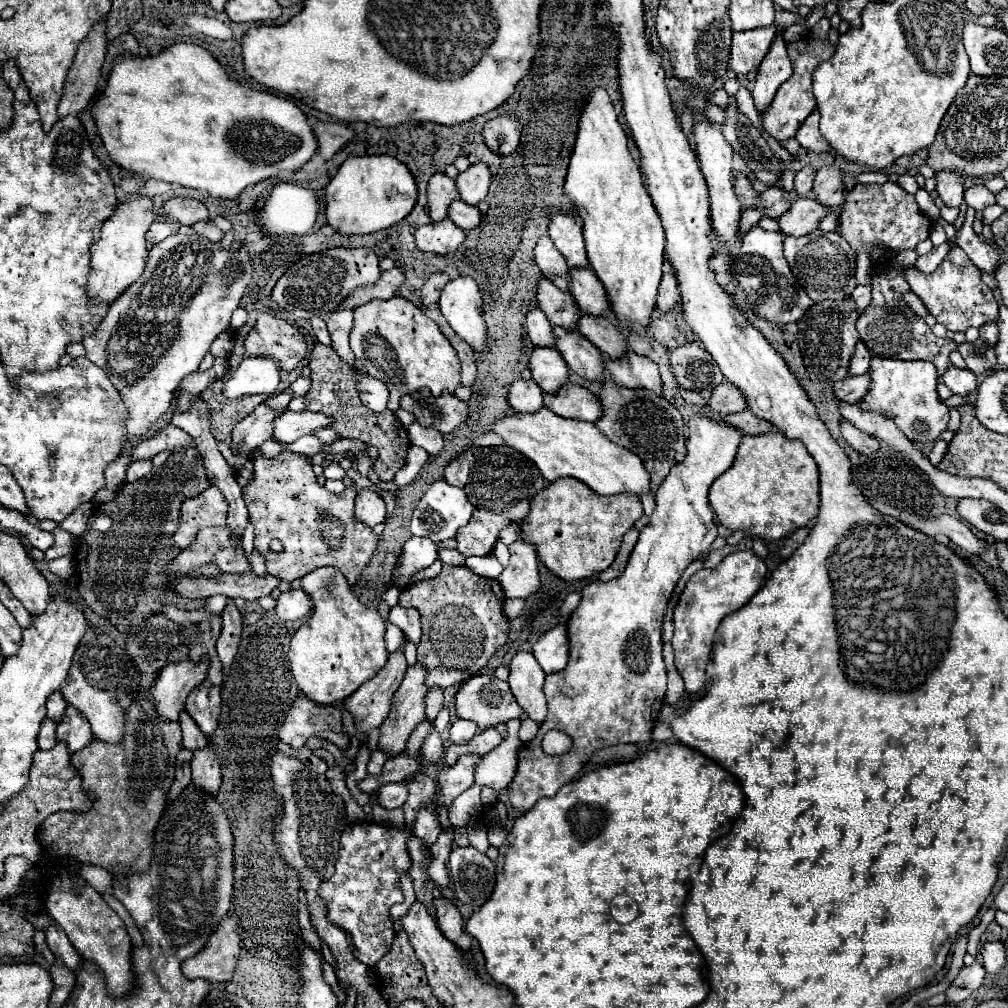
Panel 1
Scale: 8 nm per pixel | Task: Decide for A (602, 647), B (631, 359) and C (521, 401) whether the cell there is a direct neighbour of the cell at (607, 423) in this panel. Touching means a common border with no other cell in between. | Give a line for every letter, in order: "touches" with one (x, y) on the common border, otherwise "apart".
A: touches (685, 452)
B: touches (633, 388)
C: apart

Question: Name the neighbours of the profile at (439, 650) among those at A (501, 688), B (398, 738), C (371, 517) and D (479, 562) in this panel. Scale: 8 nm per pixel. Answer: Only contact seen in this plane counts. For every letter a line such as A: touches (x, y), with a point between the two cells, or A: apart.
A: touches (467, 679)
B: touches (427, 672)
C: apart
D: touches (478, 573)

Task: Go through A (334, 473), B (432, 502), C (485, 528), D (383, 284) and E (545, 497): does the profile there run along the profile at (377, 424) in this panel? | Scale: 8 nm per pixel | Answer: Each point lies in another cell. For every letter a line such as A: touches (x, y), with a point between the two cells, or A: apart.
A: apart
B: apart
C: apart
D: apart
E: apart

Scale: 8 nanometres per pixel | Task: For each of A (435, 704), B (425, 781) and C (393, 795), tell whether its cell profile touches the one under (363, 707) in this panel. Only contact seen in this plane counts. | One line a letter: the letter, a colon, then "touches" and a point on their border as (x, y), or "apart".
A: apart
B: apart
C: apart

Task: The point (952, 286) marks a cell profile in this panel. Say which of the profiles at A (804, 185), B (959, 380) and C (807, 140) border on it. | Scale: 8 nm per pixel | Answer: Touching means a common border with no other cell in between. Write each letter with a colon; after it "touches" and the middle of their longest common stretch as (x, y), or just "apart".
A: apart
B: apart
C: apart

